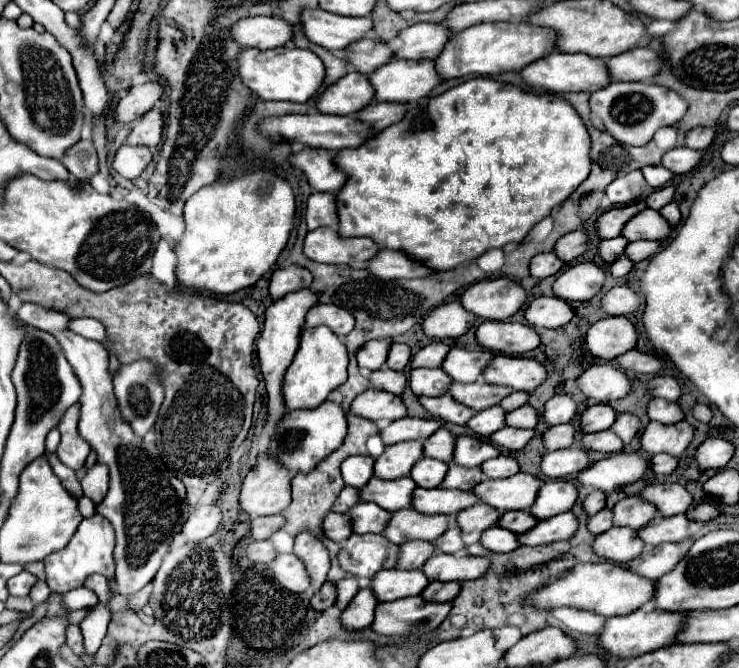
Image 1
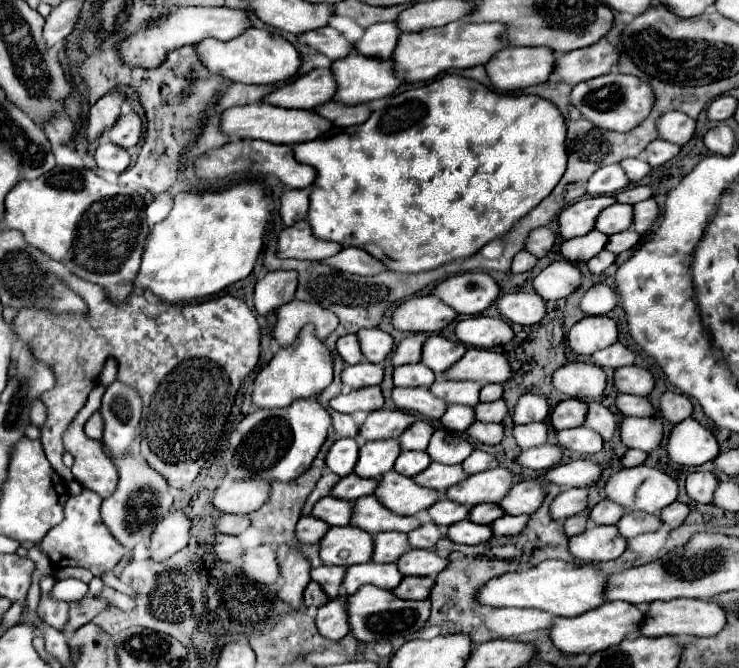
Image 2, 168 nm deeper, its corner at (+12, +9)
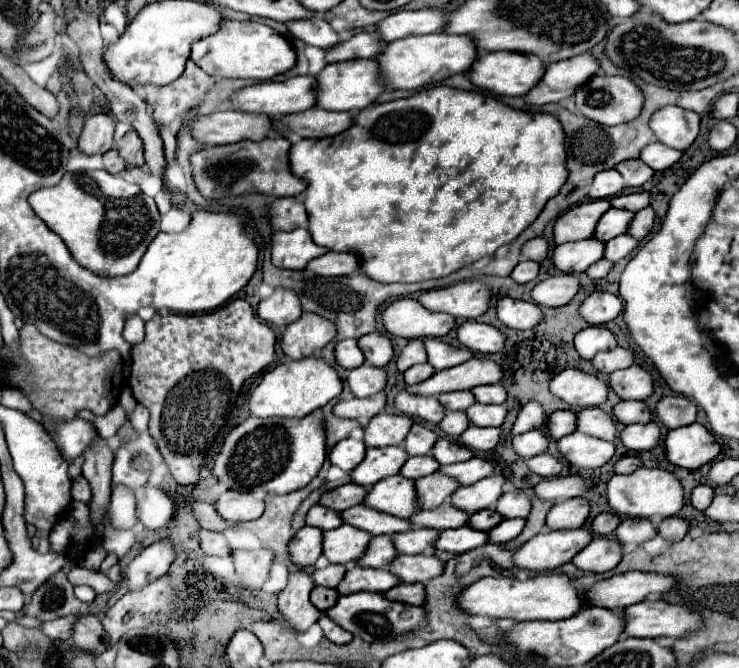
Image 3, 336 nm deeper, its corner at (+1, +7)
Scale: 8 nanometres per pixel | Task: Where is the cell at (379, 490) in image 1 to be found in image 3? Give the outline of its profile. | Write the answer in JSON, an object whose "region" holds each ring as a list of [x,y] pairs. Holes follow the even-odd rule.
{"region":[[[343,484],[339,488],[333,488],[333,490],[327,490],[321,498],[319,498],[319,504],[321,506],[327,506],[327,508],[333,508],[335,512],[343,512],[351,506],[357,506],[363,502],[367,494],[367,488],[363,486],[357,486],[357,484]]]}

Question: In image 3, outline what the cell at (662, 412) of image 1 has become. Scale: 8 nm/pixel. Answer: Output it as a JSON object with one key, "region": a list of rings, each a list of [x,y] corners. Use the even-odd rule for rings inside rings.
{"region":[[[619,402],[613,408],[613,416],[621,422],[621,424],[647,424],[651,422],[651,412],[647,410],[647,406],[643,402]]]}

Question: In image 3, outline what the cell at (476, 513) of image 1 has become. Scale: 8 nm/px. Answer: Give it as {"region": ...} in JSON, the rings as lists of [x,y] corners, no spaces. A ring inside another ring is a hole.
{"region":[[[445,502],[443,506],[435,510],[421,510],[409,518],[411,528],[435,528],[435,530],[447,530],[447,528],[459,528],[467,524],[469,514],[463,510],[457,510],[451,502]]]}

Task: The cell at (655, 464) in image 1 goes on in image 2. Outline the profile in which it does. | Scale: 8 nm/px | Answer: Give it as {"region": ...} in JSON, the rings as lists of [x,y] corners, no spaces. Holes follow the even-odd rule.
{"region":[[[628,450],[628,452],[624,454],[624,458],[622,458],[622,464],[624,464],[626,468],[632,468],[632,466],[644,464],[646,458],[648,458],[646,452],[640,452],[640,450]]]}

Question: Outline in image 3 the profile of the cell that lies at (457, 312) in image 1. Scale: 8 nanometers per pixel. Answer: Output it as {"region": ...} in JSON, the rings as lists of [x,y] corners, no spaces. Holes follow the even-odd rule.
{"region":[[[401,298],[391,302],[383,314],[383,326],[389,334],[401,336],[401,338],[439,338],[445,336],[453,324],[455,318],[451,314],[441,314],[441,312],[431,312],[425,310],[417,300],[411,298]]]}

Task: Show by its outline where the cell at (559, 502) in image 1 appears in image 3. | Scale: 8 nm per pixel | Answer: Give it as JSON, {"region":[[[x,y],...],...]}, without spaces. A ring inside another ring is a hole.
{"region":[[[505,492],[499,500],[497,500],[497,508],[495,508],[503,518],[527,518],[529,510],[531,510],[531,502],[525,494],[521,492]]]}

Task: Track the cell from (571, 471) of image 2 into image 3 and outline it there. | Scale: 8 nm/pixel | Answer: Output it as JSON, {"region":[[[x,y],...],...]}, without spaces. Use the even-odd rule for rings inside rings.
{"region":[[[555,476],[541,480],[533,492],[541,500],[567,500],[567,498],[577,498],[585,496],[587,484],[581,476]]]}

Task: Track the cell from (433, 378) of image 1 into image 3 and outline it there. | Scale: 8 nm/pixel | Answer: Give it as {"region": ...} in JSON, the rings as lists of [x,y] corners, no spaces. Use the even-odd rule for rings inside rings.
{"region":[[[425,362],[425,364],[415,364],[415,366],[411,366],[409,370],[403,372],[403,376],[405,376],[405,382],[407,382],[407,384],[419,384],[419,382],[427,380],[433,372],[435,372],[435,370],[431,368],[431,364]]]}

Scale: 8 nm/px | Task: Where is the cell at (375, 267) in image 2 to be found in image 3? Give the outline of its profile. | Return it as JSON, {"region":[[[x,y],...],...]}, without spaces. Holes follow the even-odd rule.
{"region":[[[327,252],[315,260],[311,260],[305,270],[311,270],[319,276],[347,276],[359,270],[359,260],[351,252]]]}

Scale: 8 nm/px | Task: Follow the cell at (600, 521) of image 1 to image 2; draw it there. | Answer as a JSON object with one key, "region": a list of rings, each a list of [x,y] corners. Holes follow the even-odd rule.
{"region":[[[582,512],[582,514],[576,514],[564,522],[564,532],[566,532],[566,536],[574,536],[574,534],[584,532],[586,526],[588,526],[588,514]]]}

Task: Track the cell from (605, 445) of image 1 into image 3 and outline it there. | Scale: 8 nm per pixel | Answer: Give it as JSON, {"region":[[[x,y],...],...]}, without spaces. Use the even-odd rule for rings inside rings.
{"region":[[[573,432],[561,438],[557,442],[557,448],[561,456],[571,466],[577,466],[577,468],[599,468],[605,462],[609,462],[611,456],[615,454],[615,446],[611,442],[605,442],[581,432]]]}

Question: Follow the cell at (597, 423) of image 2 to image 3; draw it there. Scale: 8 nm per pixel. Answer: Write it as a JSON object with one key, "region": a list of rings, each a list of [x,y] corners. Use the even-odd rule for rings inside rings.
{"region":[[[601,408],[579,410],[577,412],[577,432],[589,434],[601,440],[609,440],[609,442],[617,438],[615,420],[609,414],[605,414]]]}

